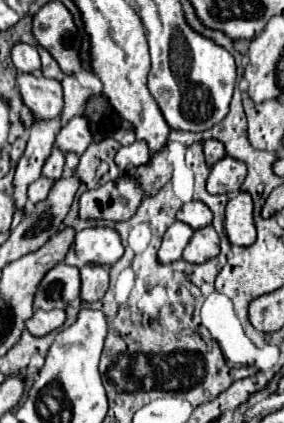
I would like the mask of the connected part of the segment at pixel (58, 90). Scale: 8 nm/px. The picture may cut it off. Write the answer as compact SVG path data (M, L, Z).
M20 72L16 84L24 104L36 118L56 118L62 112L62 86L58 80Z

